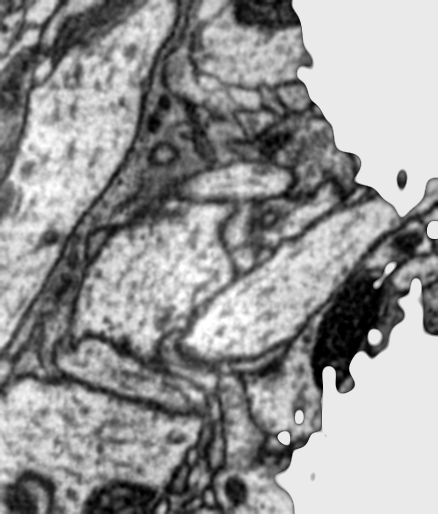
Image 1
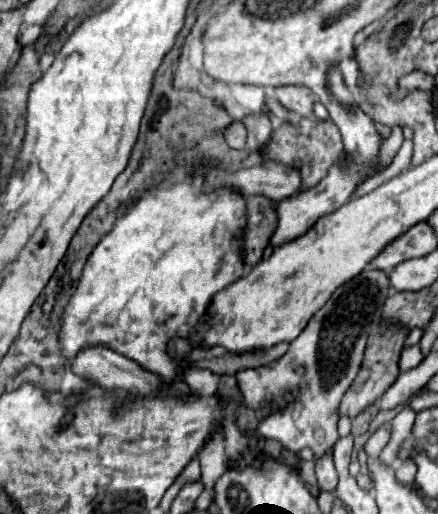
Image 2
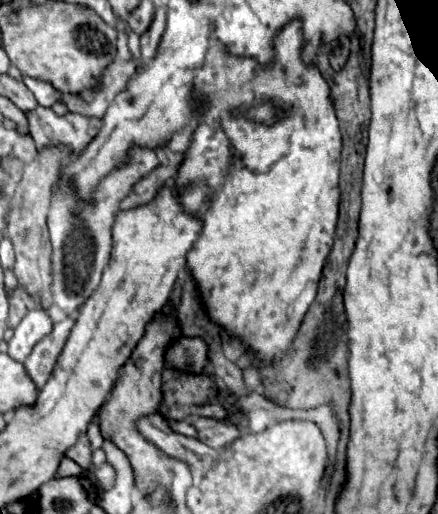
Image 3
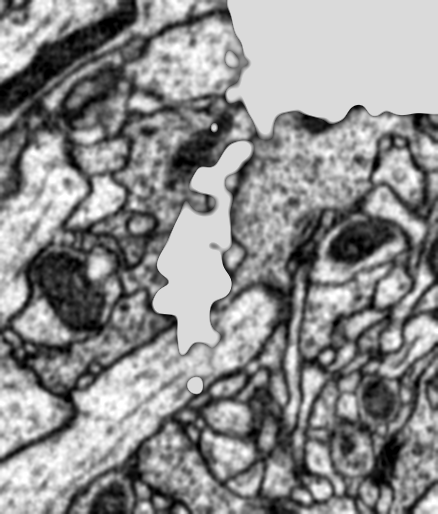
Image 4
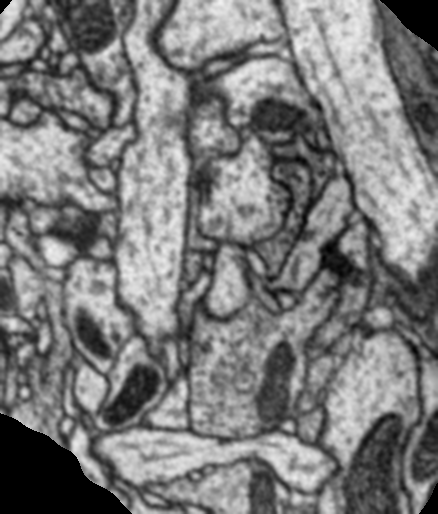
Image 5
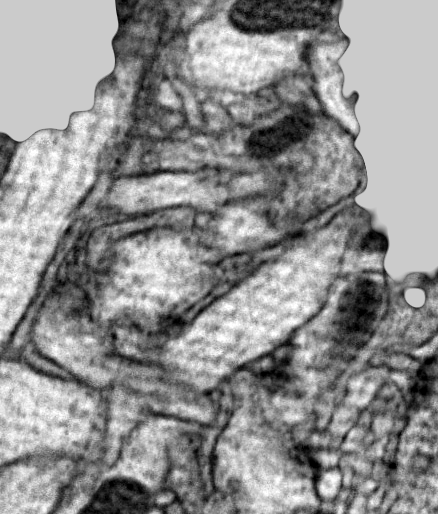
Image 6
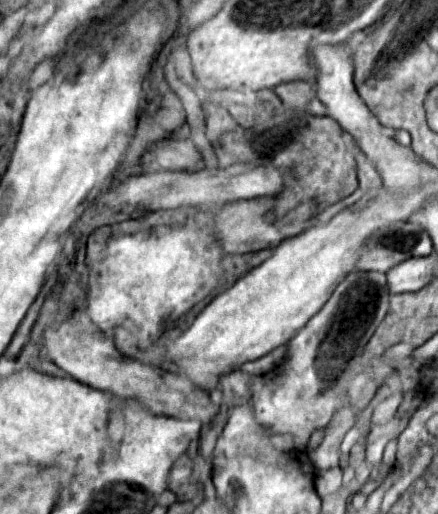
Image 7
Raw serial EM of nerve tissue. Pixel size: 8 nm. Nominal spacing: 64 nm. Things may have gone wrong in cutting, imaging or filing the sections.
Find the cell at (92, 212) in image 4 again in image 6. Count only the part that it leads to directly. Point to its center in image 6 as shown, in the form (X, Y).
(136, 195)

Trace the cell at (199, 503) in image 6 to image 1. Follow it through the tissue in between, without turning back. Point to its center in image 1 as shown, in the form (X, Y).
(182, 476)

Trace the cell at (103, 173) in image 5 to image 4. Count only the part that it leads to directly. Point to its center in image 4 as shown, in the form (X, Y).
(223, 388)

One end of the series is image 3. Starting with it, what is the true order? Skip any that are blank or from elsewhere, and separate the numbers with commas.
3, 2, 1, 7, 6, 5, 4

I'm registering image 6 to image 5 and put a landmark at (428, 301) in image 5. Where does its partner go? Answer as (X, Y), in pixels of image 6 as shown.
(123, 66)

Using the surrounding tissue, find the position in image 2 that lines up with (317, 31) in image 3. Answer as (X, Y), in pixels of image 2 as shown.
(33, 419)

